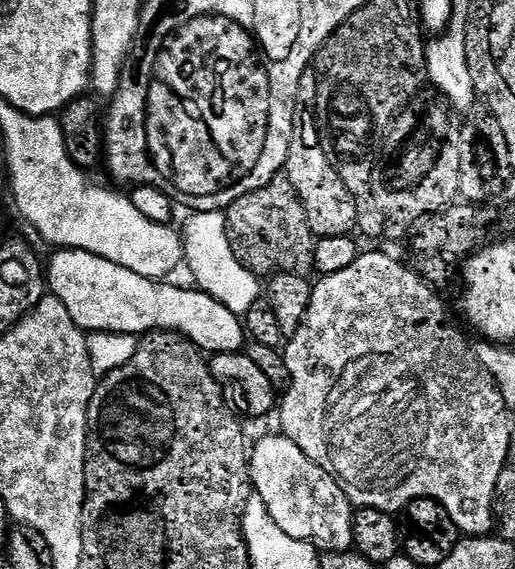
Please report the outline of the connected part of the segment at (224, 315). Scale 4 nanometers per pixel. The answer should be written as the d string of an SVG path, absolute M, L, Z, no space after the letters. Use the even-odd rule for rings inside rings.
M60 248L52 258L50 274L56 277L55 293L74 308L74 317L81 328L88 332L104 331L106 333L133 334L143 336L147 330L151 332L175 332L187 336L189 341L200 347L201 351L217 354L235 354L243 351L246 326L235 314L230 312L218 300L214 300L199 288L183 290L180 286L171 286L168 280L153 280L146 276L138 276L138 272L130 272L130 268L122 268L102 256L92 254L89 250Z

